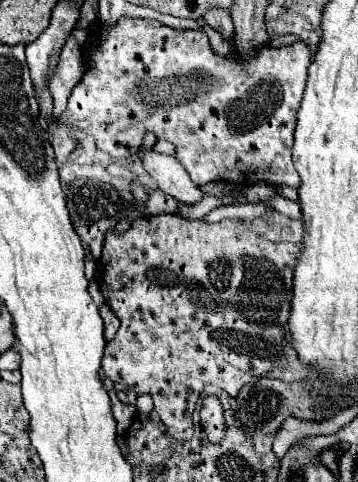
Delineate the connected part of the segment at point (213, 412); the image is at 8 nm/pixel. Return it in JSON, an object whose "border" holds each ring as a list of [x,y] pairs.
{"border":[[[209,396],[203,400],[203,408],[199,412],[203,430],[207,432],[211,442],[219,442],[225,436],[225,420],[223,420],[223,408],[217,398]]]}

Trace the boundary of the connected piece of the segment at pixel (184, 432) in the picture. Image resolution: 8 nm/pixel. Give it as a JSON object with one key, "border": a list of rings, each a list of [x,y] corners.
{"border":[[[163,214],[137,218],[123,234],[107,232],[95,280],[107,306],[121,320],[121,326],[105,346],[103,374],[117,384],[133,388],[137,396],[149,394],[155,402],[155,412],[177,442],[193,438],[193,412],[207,384],[215,384],[229,396],[237,396],[245,384],[265,374],[283,382],[311,378],[313,370],[297,362],[297,354],[289,346],[289,332],[285,330],[297,254],[297,244],[267,242],[247,222],[237,218],[205,224],[201,220],[185,220],[177,214]]]}

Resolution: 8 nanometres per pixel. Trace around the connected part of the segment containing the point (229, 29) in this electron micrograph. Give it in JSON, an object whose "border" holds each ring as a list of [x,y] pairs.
{"border":[[[213,8],[213,10],[207,10],[207,14],[203,16],[205,22],[215,28],[219,34],[223,34],[225,38],[235,38],[235,30],[233,30],[233,22],[231,22],[231,16],[227,10],[219,10],[219,8]]]}

